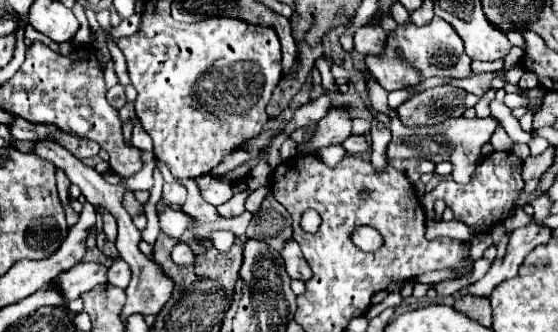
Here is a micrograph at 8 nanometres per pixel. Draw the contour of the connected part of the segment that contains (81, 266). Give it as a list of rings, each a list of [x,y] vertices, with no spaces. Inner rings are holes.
[[[81,261],[77,263],[75,267],[71,267],[69,271],[61,273],[57,279],[53,279],[63,297],[65,297],[65,303],[63,307],[67,307],[67,303],[71,299],[77,299],[81,293],[97,287],[97,285],[103,285],[107,283],[107,267],[101,265],[101,263],[93,263],[93,261]]]

